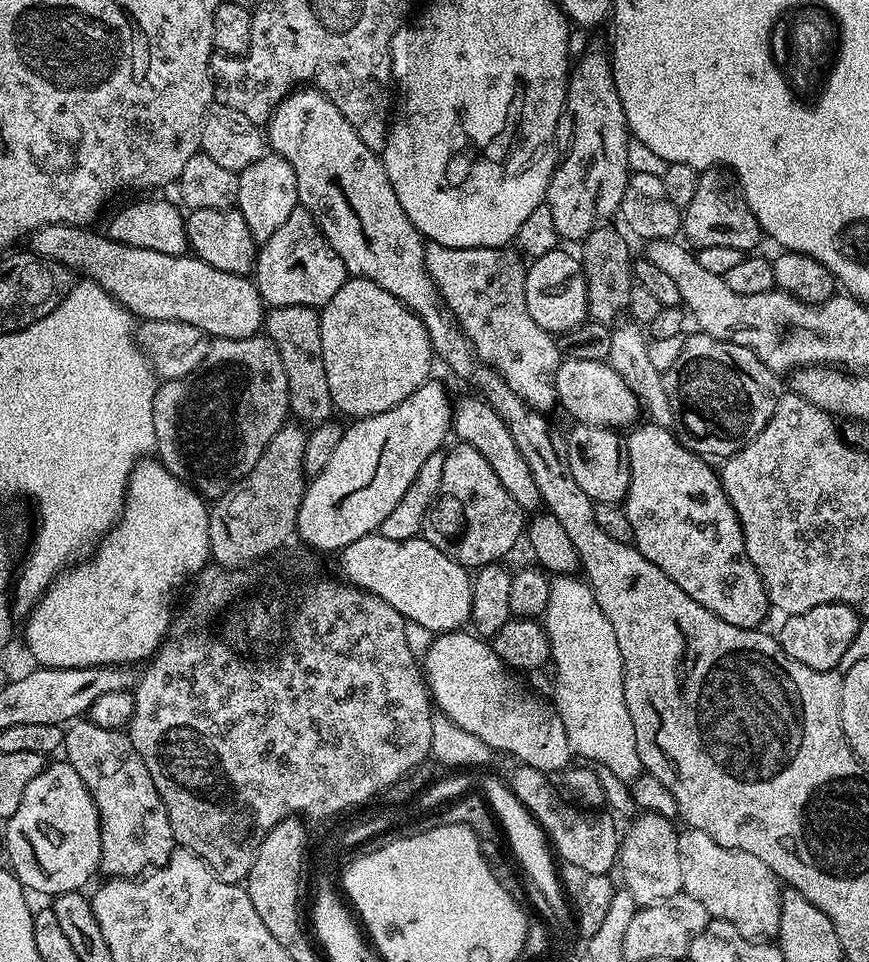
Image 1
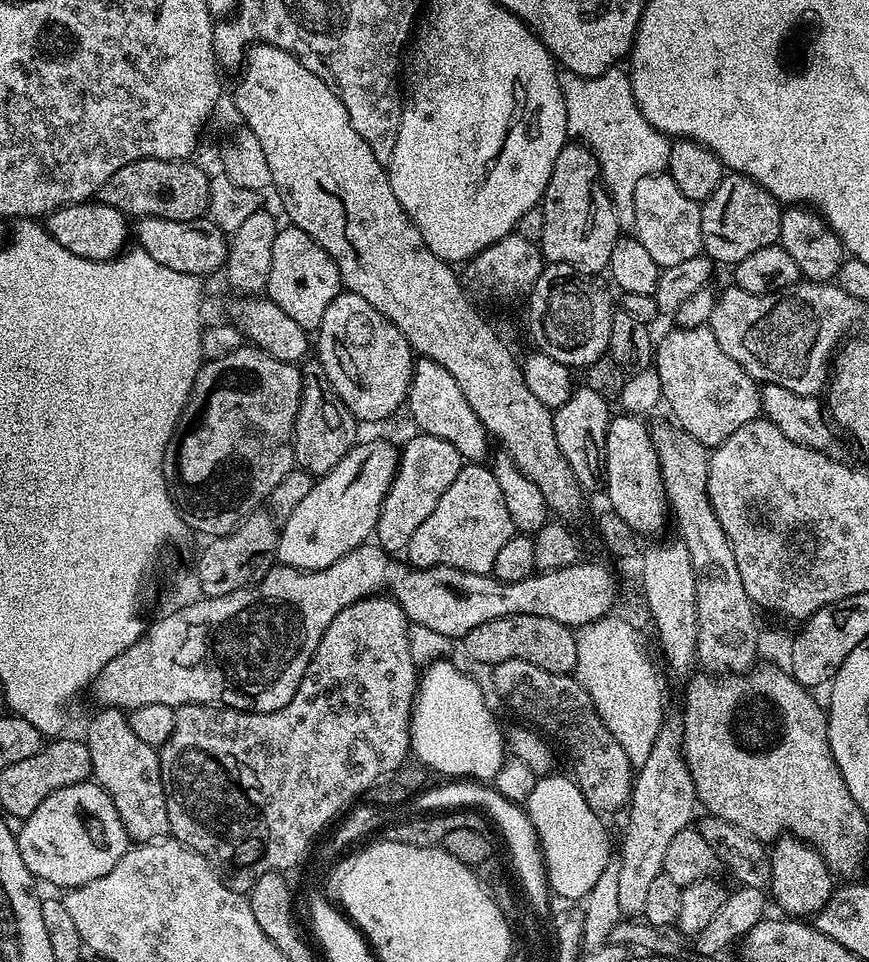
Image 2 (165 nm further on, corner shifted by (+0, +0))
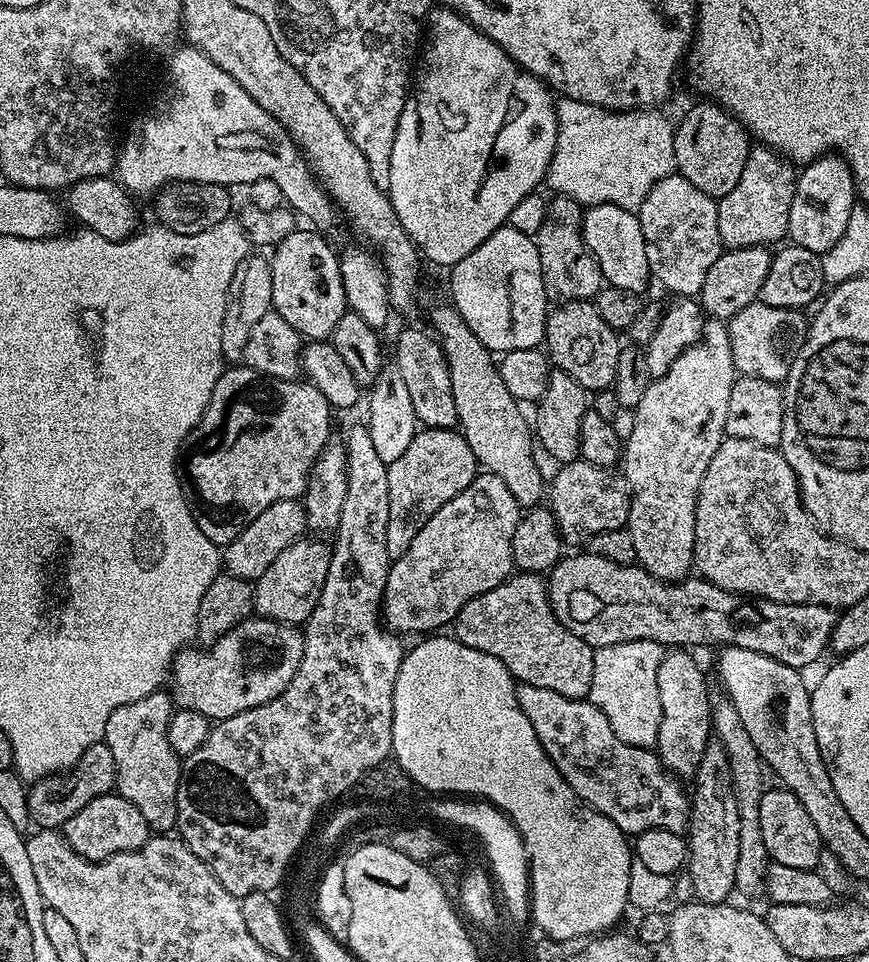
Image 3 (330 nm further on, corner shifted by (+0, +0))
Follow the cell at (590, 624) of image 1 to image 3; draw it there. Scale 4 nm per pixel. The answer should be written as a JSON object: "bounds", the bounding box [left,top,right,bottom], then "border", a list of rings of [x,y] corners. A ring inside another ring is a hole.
{"bounds":[587,640,665,749],"border":[[[635,640],[618,646],[595,649],[594,678],[587,694],[610,722],[610,730],[630,746],[655,749],[658,726],[662,722],[662,702],[658,702],[658,666],[665,649],[658,642]]]}

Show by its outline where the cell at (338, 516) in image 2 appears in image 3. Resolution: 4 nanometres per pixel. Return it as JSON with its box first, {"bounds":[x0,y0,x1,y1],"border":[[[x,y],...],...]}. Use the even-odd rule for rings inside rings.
{"bounds":[254,538,331,626],"border":[[[301,538],[293,542],[288,549],[282,550],[282,554],[274,559],[274,562],[266,568],[266,574],[262,574],[254,584],[254,608],[259,615],[268,620],[278,620],[283,624],[303,626],[308,623],[310,614],[322,594],[322,586],[326,586],[326,574],[330,570],[331,547],[322,544],[318,538]]]}

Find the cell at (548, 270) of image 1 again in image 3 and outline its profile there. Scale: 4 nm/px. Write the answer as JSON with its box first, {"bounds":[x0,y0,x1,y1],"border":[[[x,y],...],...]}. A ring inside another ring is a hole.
{"bounds":[545,300,622,390],"border":[[[565,300],[549,311],[545,322],[546,352],[559,371],[570,374],[586,390],[608,390],[615,382],[615,367],[622,347],[617,329],[602,322],[592,300]]]}

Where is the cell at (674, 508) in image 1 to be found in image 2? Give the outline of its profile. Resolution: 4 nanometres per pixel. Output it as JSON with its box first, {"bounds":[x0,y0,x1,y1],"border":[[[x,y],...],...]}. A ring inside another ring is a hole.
{"bounds":[603,414,670,537],"border":[[[619,414],[613,415],[608,422],[608,430],[604,433],[604,474],[603,487],[608,487],[608,500],[611,511],[626,522],[641,537],[652,536],[664,528],[664,523],[669,523],[670,509],[668,496],[664,492],[664,479],[660,473],[660,463],[655,446],[652,445],[652,434],[649,425],[643,424],[644,420],[639,415]]]}

